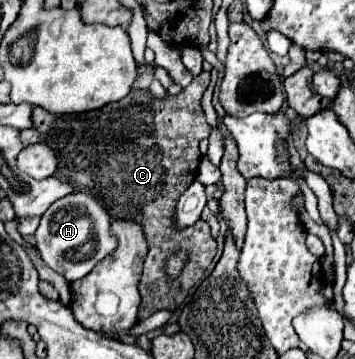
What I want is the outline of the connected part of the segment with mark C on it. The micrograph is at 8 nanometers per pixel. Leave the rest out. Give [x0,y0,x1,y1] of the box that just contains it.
[33,73,217,321]

